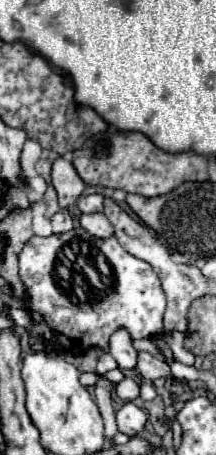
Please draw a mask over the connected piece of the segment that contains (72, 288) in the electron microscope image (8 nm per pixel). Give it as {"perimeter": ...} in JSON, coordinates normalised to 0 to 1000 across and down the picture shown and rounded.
{"perimeter":[[[375,499],[282,516],[144,521],[88,556],[88,609],[134,648],[134,692],[162,710],[162,736],[273,763],[338,763],[301,771],[375,776],[421,763],[495,763],[514,732],[579,719],[616,745],[671,745],[755,723],[764,648],[708,587],[597,560],[532,521],[449,525]]]}

